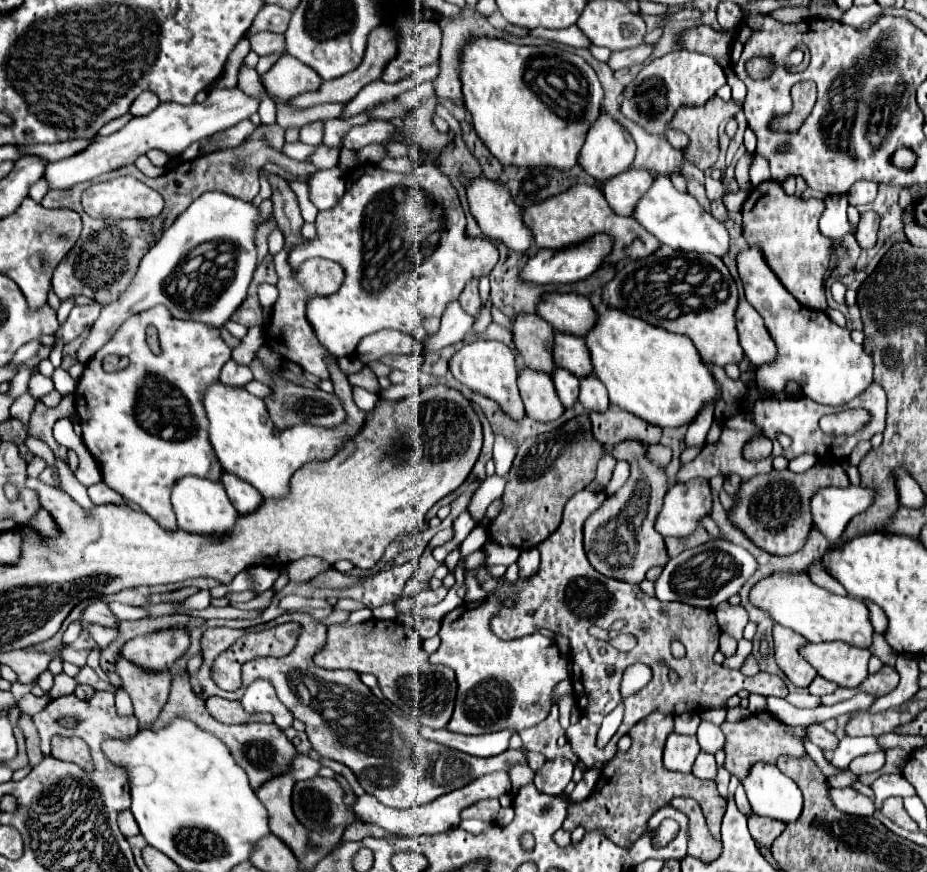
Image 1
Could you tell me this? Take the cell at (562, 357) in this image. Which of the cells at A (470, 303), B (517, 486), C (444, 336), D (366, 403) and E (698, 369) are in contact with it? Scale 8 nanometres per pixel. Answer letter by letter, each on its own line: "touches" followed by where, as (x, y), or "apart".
A: apart
B: apart
C: apart
D: apart
E: touches (589, 354)

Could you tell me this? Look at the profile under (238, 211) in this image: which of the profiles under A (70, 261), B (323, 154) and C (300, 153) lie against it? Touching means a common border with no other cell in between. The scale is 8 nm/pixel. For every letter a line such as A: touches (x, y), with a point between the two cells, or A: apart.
A: touches (134, 274)
B: apart
C: apart

